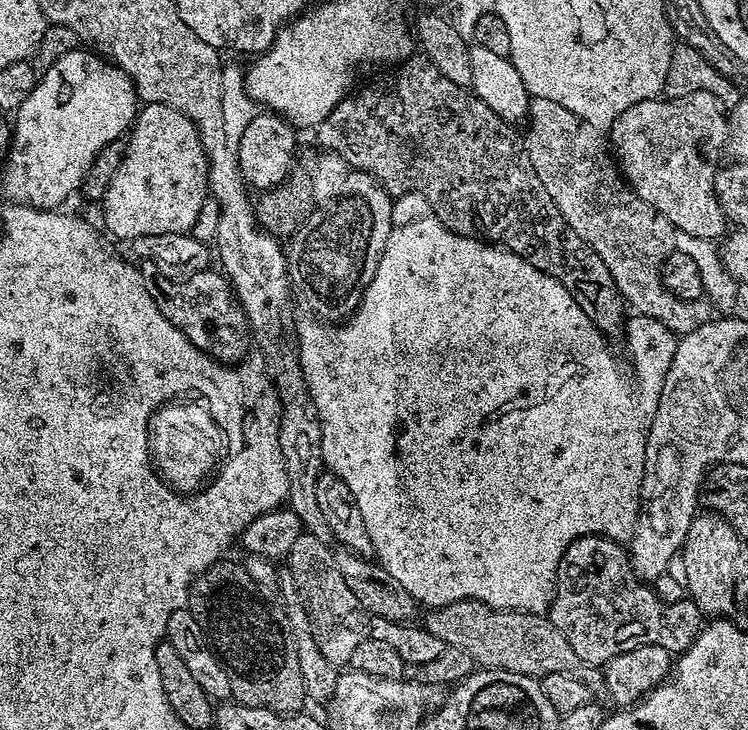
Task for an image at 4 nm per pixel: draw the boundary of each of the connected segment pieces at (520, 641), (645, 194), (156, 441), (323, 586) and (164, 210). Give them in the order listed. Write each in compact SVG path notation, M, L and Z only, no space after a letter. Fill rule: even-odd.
M459 600L425 611L423 616L422 627L425 630L434 634L434 638L442 638L447 647L470 654L473 665L481 669L506 670L537 678L546 674L570 674L570 678L586 682L593 697L608 696L603 671L599 667L582 662L582 658L574 654L570 642L566 642L566 634L562 634L562 630L558 630L558 626L554 626L547 615L534 612L502 612L477 600Z
M694 92L682 100L653 98L635 103L615 119L608 136L621 175L644 202L665 215L676 230L715 241L725 235L724 230L728 227L727 216L720 208L715 192L718 160L728 138L728 126L727 113L718 100L709 92Z
M170 402L155 410L148 424L148 444L160 479L180 494L199 491L217 469L224 452L216 421L198 402Z
M301 532L298 538L294 540L293 546L291 546L291 552L288 555L286 566L290 568L294 586L306 614L311 643L315 645L319 653L333 667L345 667L351 655L354 654L355 647L369 637L370 626L367 612L364 611L361 602L351 593L349 586L343 581L342 572L337 566L333 549L315 536Z
M144 104L127 142L122 166L102 201L105 226L124 242L146 234L191 233L204 200L210 196L208 163L194 122L170 106Z

